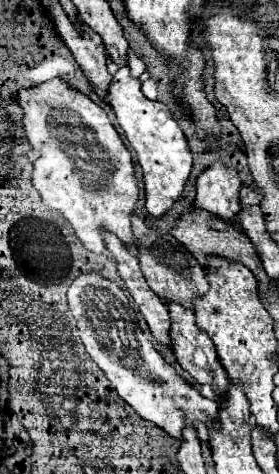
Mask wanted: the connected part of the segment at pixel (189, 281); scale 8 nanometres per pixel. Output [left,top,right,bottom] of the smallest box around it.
[132,214,208,310]

